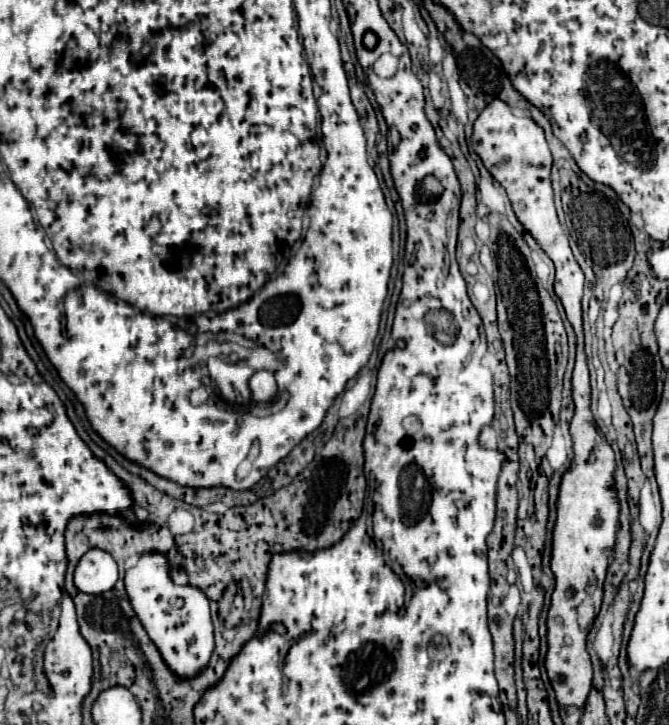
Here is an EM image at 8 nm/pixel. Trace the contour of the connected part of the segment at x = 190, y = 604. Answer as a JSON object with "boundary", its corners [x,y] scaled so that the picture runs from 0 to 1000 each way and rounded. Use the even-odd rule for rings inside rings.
{"boundary":[[[214,764],[208,770],[208,778],[193,786],[193,828],[251,920],[256,920],[268,935],[290,935],[311,919],[318,901],[318,863],[312,850],[312,830],[300,814],[288,808],[259,806],[250,786],[250,772],[241,764]],[[265,825],[274,828],[271,839],[262,836]]]}

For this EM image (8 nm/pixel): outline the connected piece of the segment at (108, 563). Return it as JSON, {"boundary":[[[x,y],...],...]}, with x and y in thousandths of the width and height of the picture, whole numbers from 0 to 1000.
{"boundary":[[[139,756],[121,767],[109,792],[109,803],[127,819],[154,819],[175,803],[175,778],[166,764]]]}

